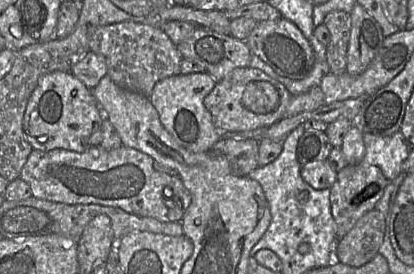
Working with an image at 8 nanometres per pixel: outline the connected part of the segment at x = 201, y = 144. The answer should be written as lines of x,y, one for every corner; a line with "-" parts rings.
205,71
178,74
158,81
149,96
164,128
177,144
189,151
208,152
223,136
223,132
215,127
210,112
203,104
204,98
215,84
216,81

